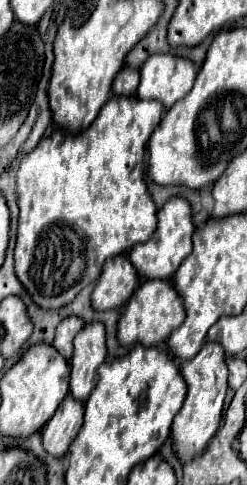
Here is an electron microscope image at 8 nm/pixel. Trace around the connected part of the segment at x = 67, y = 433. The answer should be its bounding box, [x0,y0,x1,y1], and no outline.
[43,395,83,457]

